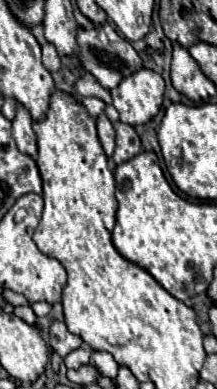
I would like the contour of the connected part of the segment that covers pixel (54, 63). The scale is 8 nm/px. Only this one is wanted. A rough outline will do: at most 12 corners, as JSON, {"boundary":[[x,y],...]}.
{"boundary":[[52,44],[42,46],[42,64],[56,72],[60,54]]}

